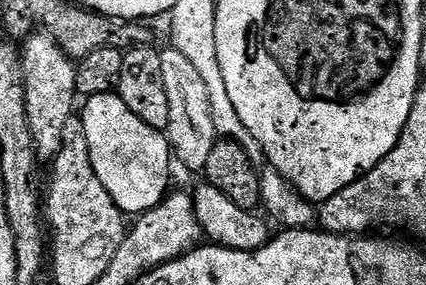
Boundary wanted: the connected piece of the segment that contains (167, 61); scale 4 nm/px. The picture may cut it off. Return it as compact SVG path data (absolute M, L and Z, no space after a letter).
M163 48L160 56L170 106L170 125L166 132L168 144L172 146L172 154L179 166L181 163L188 171L203 172L218 138L214 129L214 113L210 113L210 97L207 96L206 85L198 69L176 48Z

